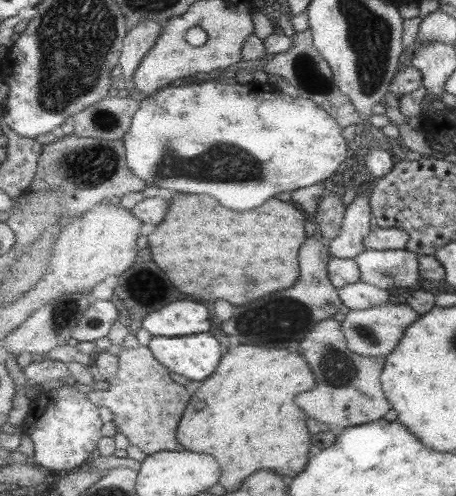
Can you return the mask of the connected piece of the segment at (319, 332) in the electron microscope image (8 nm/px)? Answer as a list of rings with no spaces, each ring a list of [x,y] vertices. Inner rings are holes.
[[[334,318],[322,321],[301,342],[300,350],[310,361],[319,382],[318,389],[298,397],[298,405],[302,405],[310,417],[320,419],[328,425],[356,427],[381,420],[395,409],[382,381],[389,356],[362,356],[351,350],[343,327],[343,323]]]

